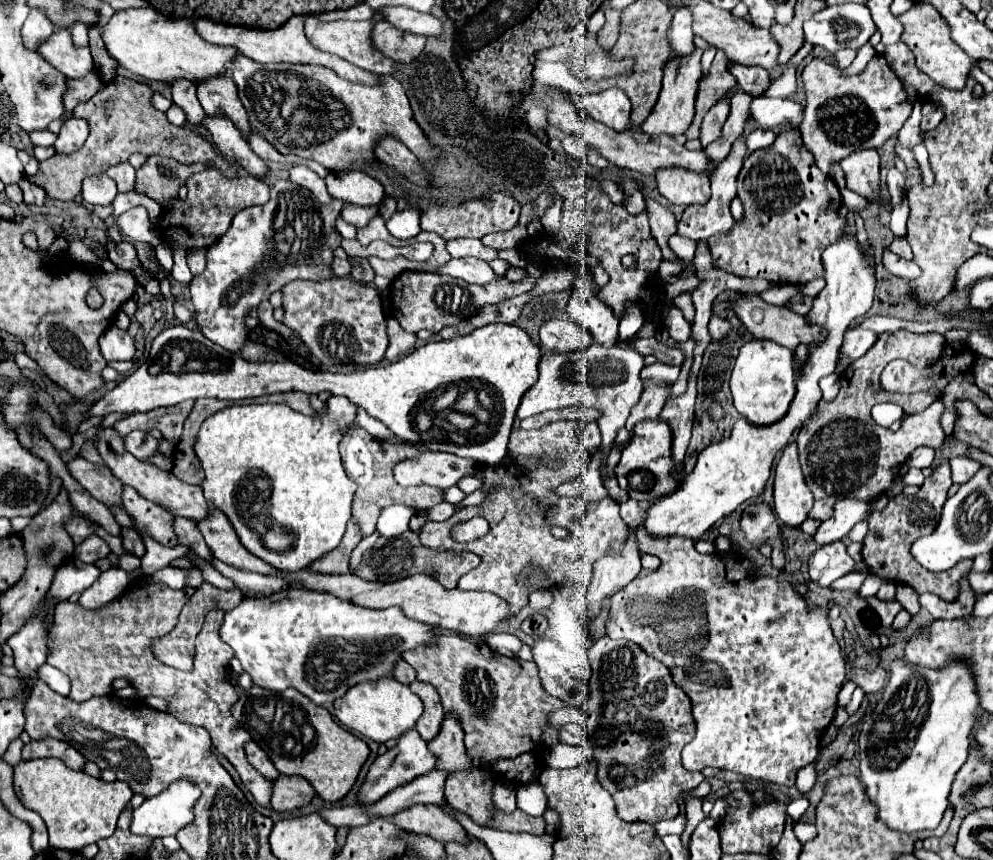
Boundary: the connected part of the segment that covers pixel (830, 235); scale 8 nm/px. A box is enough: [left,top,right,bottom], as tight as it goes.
[709,130,847,284]

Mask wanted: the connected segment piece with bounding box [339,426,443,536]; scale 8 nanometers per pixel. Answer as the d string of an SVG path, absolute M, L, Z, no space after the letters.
M355 428L353 432L345 432L345 438L341 440L341 460L347 476L359 486L353 498L353 518L357 520L359 528L363 530L363 536L369 536L375 532L377 518L383 508L391 504L405 504L413 510L427 510L439 502L441 490L429 488L429 486L419 486L419 488L401 488L395 478L393 478L393 466L405 458L413 458L419 454L417 448L407 446L407 444L391 444L391 442L377 442L371 438L363 428Z

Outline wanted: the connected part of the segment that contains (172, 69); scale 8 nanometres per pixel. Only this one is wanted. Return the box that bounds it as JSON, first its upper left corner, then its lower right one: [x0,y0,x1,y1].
[103,6,239,84]

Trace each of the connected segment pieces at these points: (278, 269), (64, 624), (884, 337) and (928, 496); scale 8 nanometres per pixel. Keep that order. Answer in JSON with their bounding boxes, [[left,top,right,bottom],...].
[[191,180,343,354],[47,578,273,808],[797,330,945,522],[863,460,971,602]]

